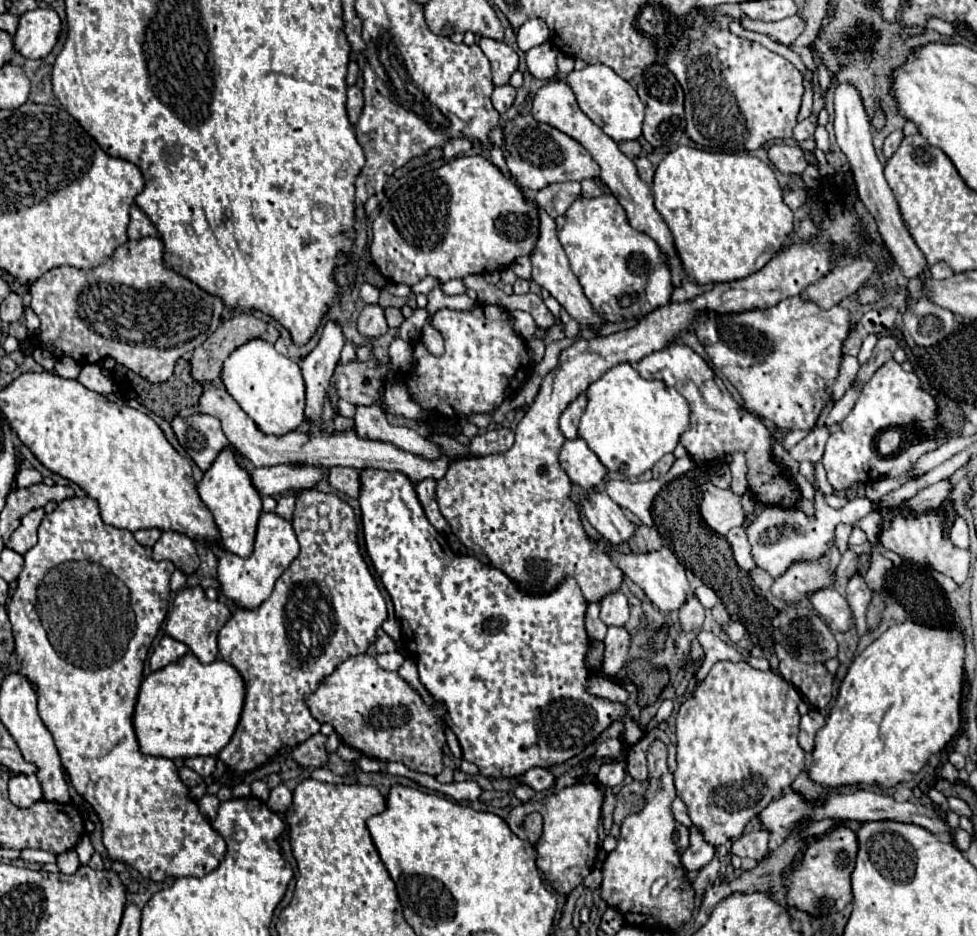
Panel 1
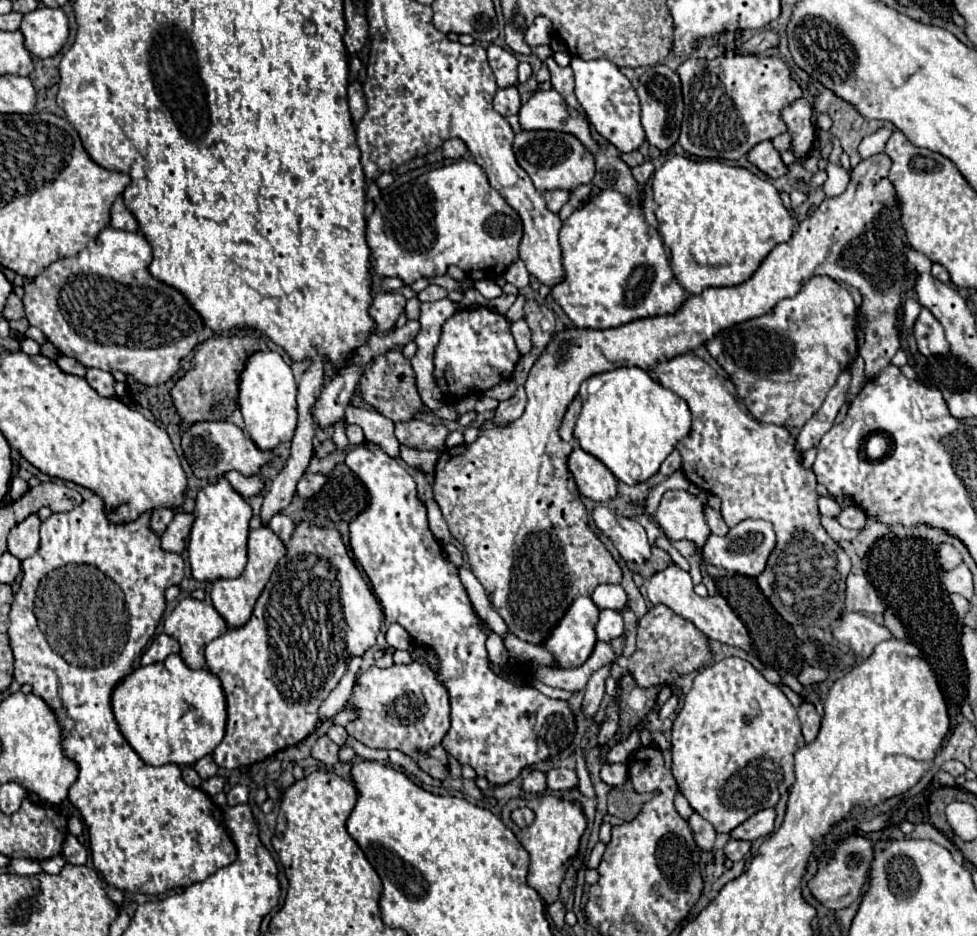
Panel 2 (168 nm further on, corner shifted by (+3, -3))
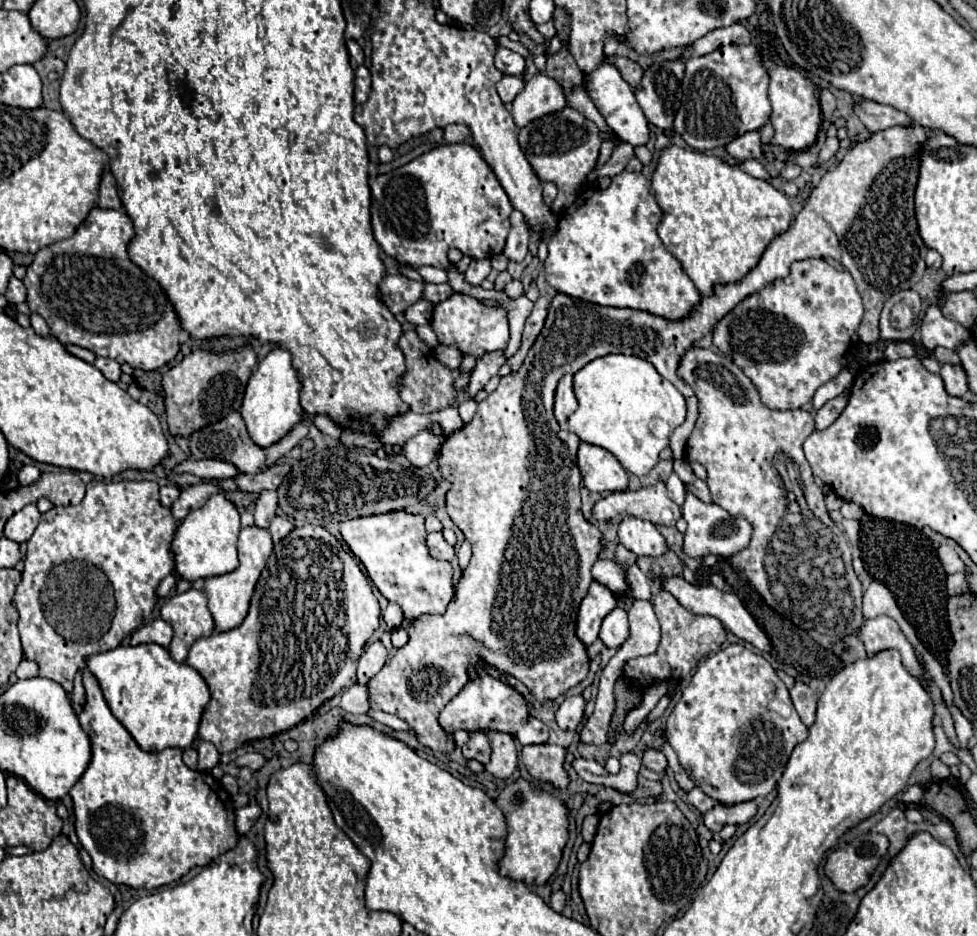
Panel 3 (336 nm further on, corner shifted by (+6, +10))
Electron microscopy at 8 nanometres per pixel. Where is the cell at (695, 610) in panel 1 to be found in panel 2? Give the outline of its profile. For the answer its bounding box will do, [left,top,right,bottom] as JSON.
[575,604,713,686]

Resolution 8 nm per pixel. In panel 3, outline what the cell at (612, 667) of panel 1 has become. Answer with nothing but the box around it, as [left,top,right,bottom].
[556,695,586,731]

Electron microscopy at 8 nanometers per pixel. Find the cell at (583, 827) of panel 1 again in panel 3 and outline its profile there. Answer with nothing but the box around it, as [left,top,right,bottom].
[496,779,568,885]

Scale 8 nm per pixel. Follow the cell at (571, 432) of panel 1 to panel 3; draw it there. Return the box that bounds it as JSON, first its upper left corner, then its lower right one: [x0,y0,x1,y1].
[554,375,578,427]

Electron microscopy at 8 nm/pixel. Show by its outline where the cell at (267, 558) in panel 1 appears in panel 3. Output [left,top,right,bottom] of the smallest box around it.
[204,525,272,631]

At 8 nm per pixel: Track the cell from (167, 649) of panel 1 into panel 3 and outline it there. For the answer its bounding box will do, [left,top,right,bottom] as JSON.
[130,619,172,647]

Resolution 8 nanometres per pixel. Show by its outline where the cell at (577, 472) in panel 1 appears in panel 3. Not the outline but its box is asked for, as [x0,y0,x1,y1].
[578,443,628,491]

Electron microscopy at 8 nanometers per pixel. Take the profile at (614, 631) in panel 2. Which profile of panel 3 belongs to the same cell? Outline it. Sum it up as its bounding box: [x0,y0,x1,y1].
[600,609,628,647]

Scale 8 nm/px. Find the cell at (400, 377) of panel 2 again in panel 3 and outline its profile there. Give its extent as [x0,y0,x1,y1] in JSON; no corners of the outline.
[398,331,458,413]

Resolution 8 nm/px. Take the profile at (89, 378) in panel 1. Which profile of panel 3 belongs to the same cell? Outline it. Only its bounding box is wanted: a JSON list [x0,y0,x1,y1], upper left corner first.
[94,357,122,381]

